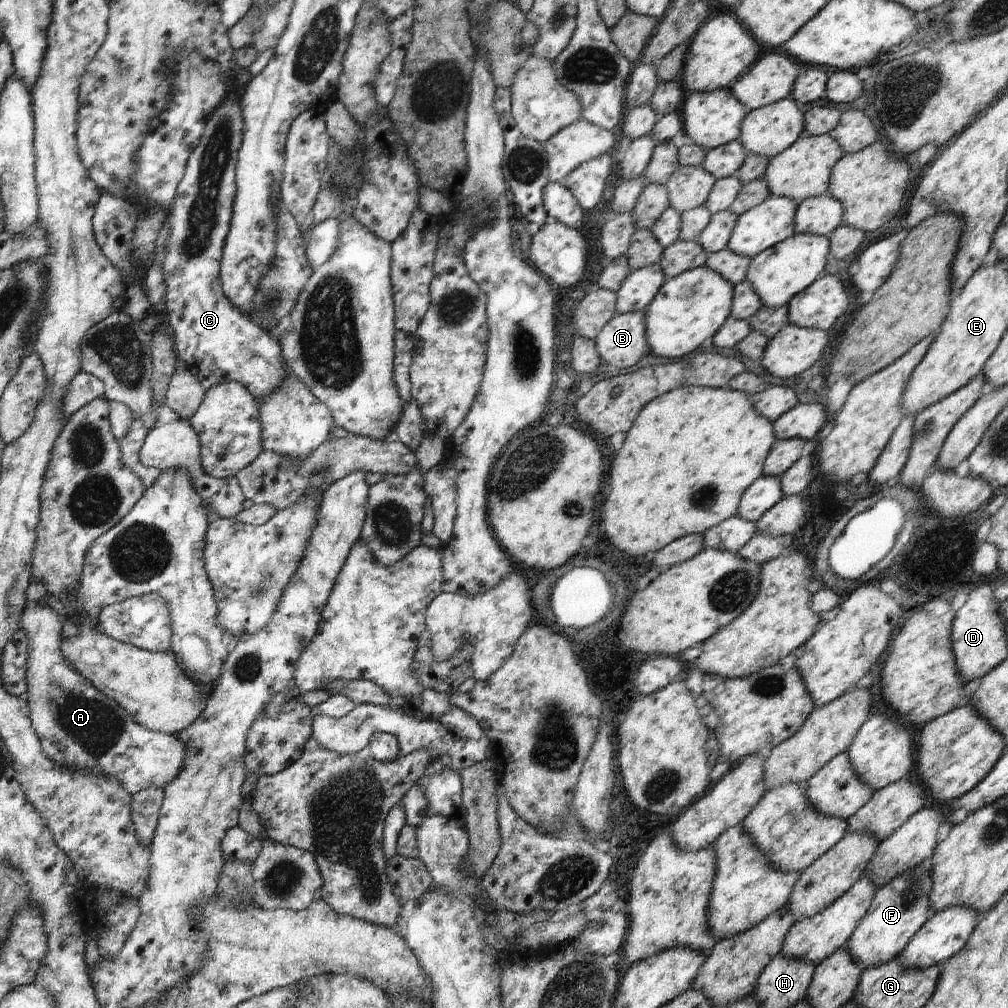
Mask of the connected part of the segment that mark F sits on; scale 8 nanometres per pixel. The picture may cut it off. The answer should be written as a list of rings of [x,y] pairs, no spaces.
[[[918,867],[907,870],[877,889],[866,916],[858,923],[858,928],[844,946],[853,961],[863,968],[868,968],[879,967],[896,959],[931,915],[931,886],[930,872],[922,871],[921,867]]]

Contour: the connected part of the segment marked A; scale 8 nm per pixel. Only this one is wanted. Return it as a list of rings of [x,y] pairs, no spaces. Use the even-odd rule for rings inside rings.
[[[30,581],[28,588],[26,589],[26,604],[21,616],[21,626],[22,630],[26,632],[29,643],[28,643],[28,668],[26,669],[26,684],[27,684],[27,692],[25,695],[25,699],[28,703],[29,708],[29,717],[31,720],[32,728],[36,731],[38,735],[39,741],[41,742],[42,752],[46,755],[46,758],[49,758],[52,762],[55,762],[56,765],[63,766],[64,769],[70,769],[73,771],[83,772],[85,775],[103,775],[104,777],[112,777],[116,781],[118,781],[123,787],[124,790],[128,794],[133,795],[134,793],[140,792],[148,787],[156,787],[159,789],[163,789],[170,781],[173,781],[180,769],[183,765],[183,754],[186,752],[184,743],[173,734],[161,733],[158,731],[148,730],[145,726],[138,724],[135,720],[135,717],[132,716],[129,712],[126,712],[118,702],[116,702],[113,698],[102,694],[102,691],[99,691],[97,688],[94,688],[94,685],[91,682],[83,677],[83,674],[80,674],[66,659],[60,660],[60,662],[54,662],[52,664],[52,668],[50,669],[50,652],[42,652],[40,650],[40,646],[46,646],[46,642],[61,642],[61,630],[63,627],[63,617],[60,616],[55,610],[48,606],[46,602],[47,590],[44,584],[40,581]]]

